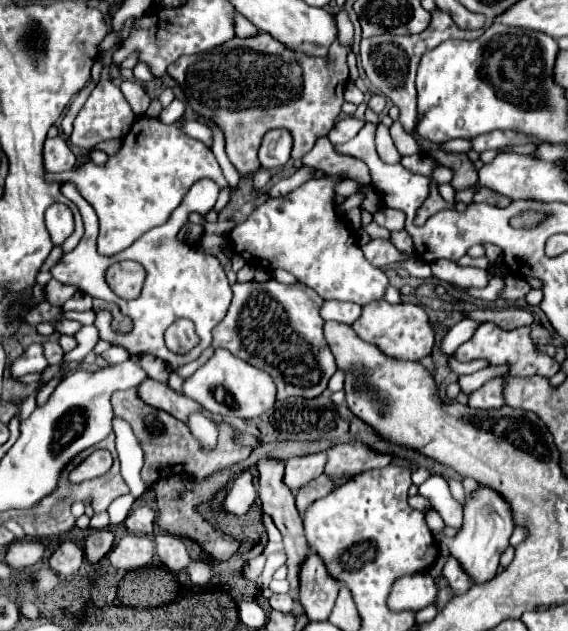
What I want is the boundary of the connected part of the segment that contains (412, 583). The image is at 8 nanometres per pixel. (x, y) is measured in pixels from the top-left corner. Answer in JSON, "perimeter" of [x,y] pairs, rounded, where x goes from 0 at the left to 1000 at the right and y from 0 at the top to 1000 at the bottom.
{"perimeter":[[[734,908],[727,914],[706,914],[699,927],[692,927],[692,940],[685,943],[688,965],[727,965],[738,968],[762,956],[769,943],[766,921],[755,908]]]}

